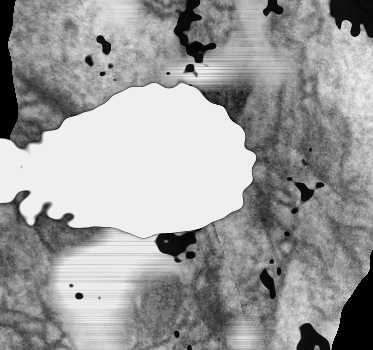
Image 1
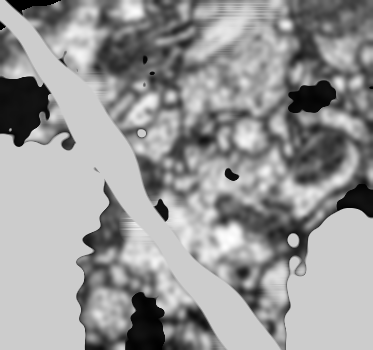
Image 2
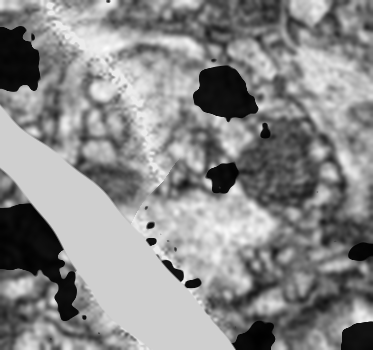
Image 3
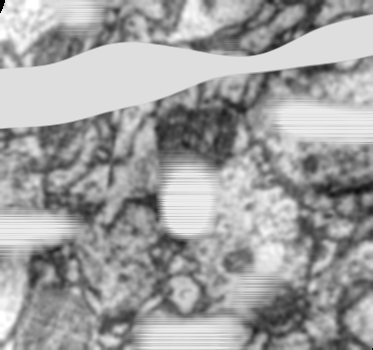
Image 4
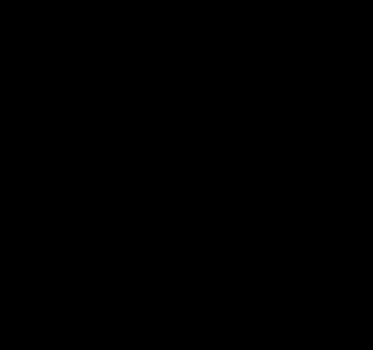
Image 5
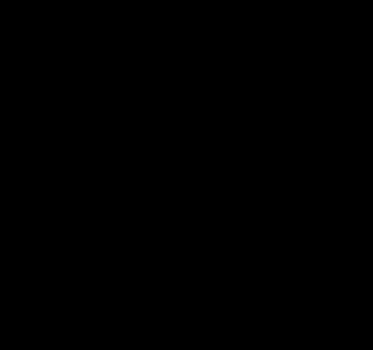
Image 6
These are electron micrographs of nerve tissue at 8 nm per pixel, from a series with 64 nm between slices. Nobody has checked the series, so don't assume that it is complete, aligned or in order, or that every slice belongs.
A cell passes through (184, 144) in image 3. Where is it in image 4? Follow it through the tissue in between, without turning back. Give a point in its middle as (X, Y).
(179, 289)

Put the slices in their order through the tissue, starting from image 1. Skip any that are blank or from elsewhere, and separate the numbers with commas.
1, 4, 2, 3

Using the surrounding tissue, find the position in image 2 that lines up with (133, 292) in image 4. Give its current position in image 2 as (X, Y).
(262, 87)

